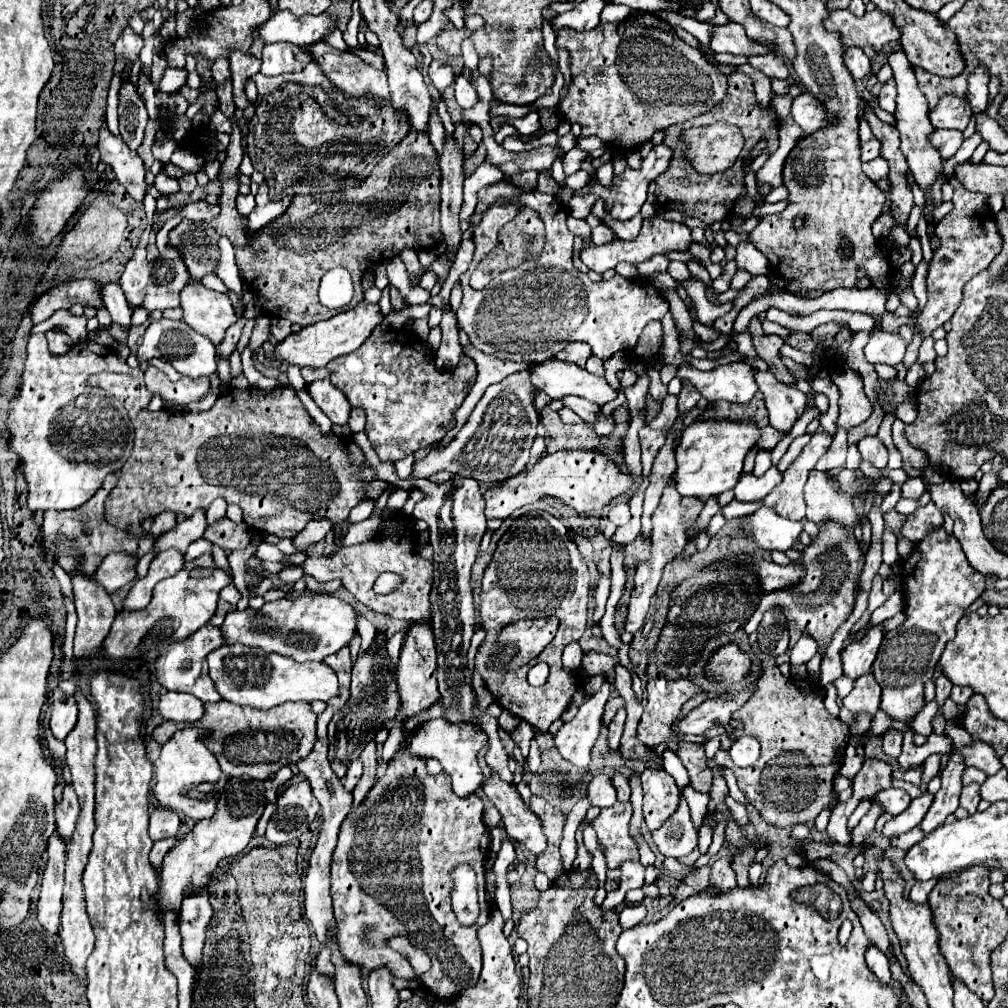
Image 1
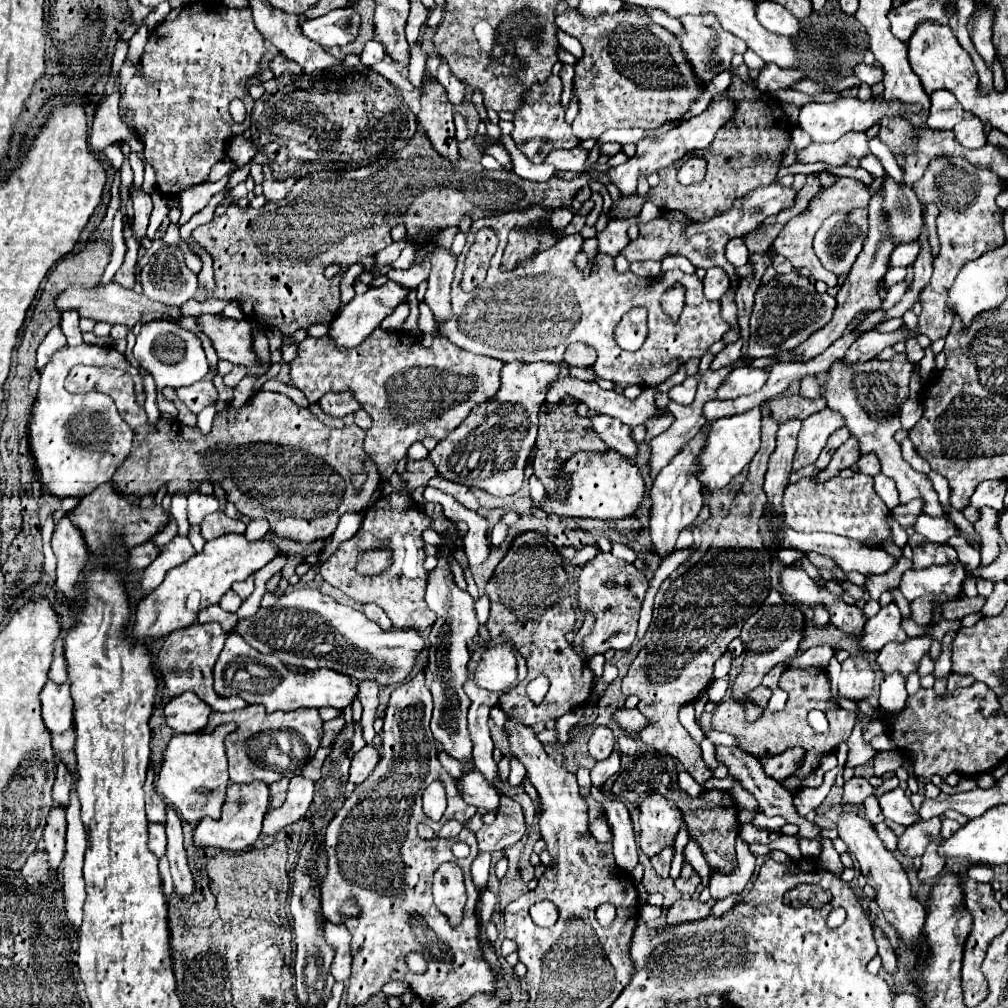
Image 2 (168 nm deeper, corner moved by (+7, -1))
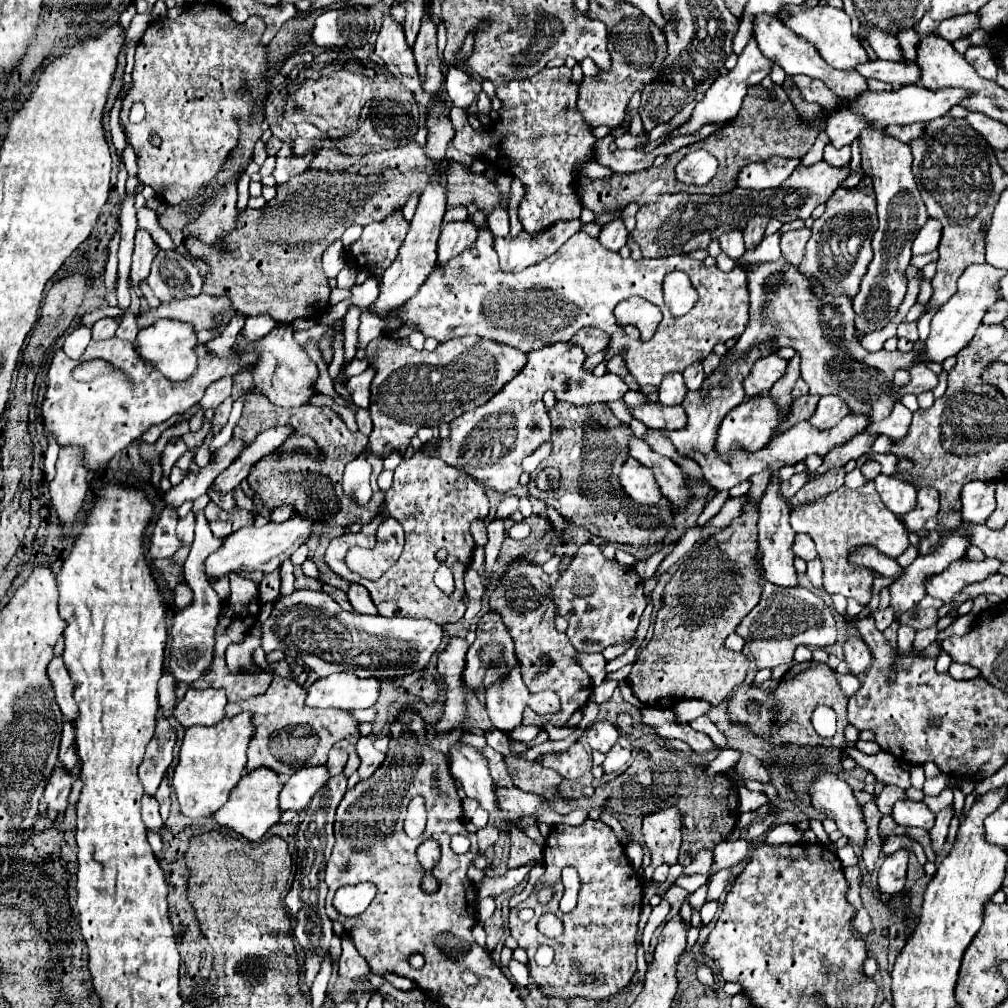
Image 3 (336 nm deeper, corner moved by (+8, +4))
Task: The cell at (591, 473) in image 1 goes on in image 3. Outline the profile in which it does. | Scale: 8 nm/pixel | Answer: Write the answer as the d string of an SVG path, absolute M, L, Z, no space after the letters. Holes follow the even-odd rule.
M627 458L623 462L619 472L619 484L629 498L633 498L637 504L643 506L653 506L661 498L661 490L655 484L651 470L633 458Z

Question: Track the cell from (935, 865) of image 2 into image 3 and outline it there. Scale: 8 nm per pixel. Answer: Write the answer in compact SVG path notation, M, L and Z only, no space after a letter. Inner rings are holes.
M949 808L941 810L937 814L937 820L935 820L935 826L929 830L929 836L931 836L931 842L933 842L933 850L935 854L939 854L943 850L943 844L945 844L945 838L947 838L947 828L949 828L949 822L953 818L953 812Z

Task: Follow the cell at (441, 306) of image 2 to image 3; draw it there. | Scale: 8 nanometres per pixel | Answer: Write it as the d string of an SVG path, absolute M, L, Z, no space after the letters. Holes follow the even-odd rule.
M451 222L441 230L437 242L437 266L441 268L453 256L457 256L465 246L475 242L475 226L469 222Z

